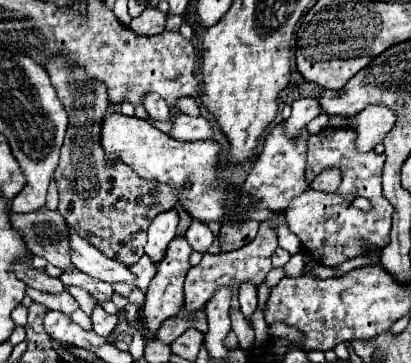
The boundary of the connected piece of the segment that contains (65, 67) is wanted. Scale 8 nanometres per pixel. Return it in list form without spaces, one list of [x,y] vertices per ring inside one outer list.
[[[53,57],[53,61],[45,67],[69,113],[69,129],[61,149],[59,167],[55,169],[59,213],[65,217],[69,227],[101,249],[101,253],[125,265],[133,265],[143,255],[149,223],[159,213],[173,209],[179,203],[181,193],[169,185],[139,177],[125,163],[109,165],[105,161],[105,151],[101,149],[101,121],[109,107],[105,85],[87,77],[85,69],[81,69],[81,65],[73,65],[67,57]]]

